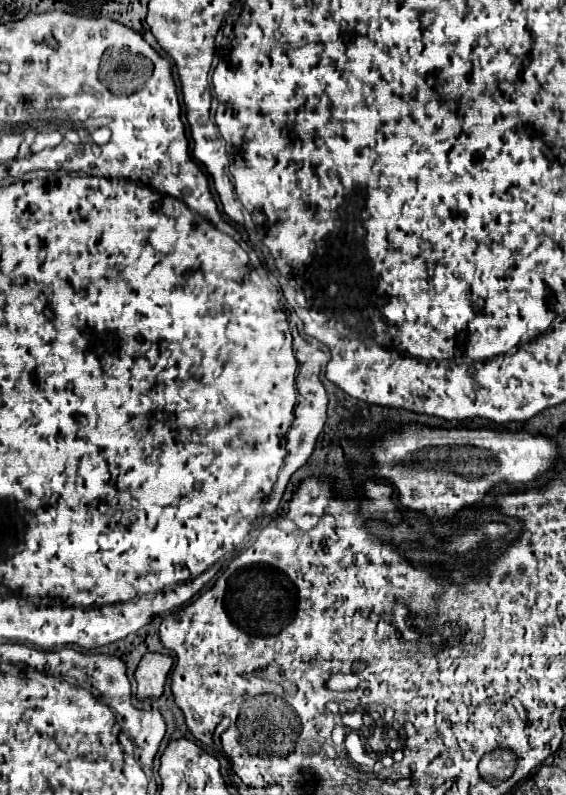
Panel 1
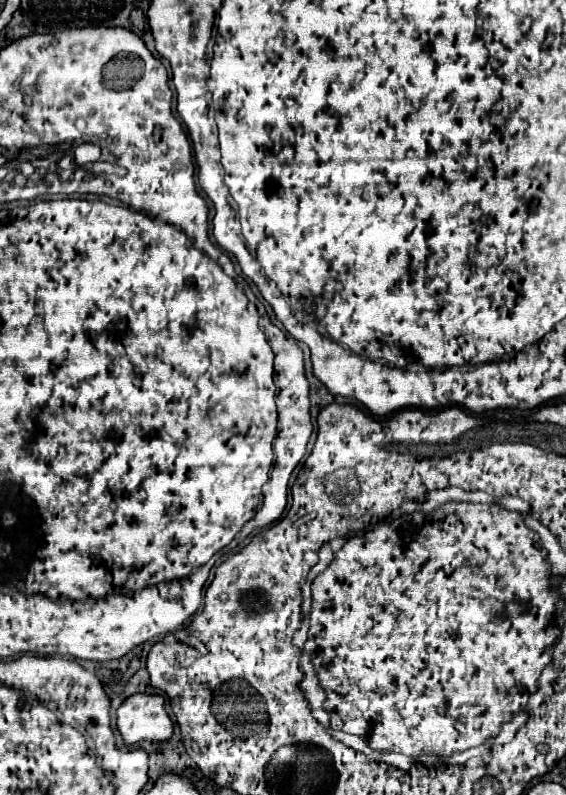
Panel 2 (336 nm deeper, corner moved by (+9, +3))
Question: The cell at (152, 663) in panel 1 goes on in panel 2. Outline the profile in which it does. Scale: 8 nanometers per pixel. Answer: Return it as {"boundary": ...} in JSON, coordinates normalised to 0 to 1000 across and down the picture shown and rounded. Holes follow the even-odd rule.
{"boundary":[[[239,872],[207,892],[207,914],[224,937],[253,930],[292,932],[306,922],[306,907],[281,872]]]}

